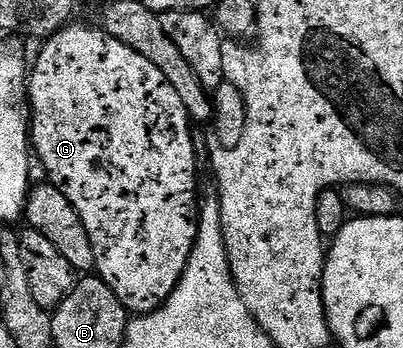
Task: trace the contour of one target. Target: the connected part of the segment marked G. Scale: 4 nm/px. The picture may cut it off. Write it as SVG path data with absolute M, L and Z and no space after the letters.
M70 23L68 28L48 37L41 48L41 53L35 56L29 73L29 106L31 109L31 148L41 159L43 167L49 171L48 179L52 185L70 199L72 206L78 211L87 234L90 235L91 246L94 247L96 275L123 302L126 313L144 314L162 308L169 301L169 296L183 278L183 270L191 258L191 250L197 237L197 222L199 219L199 196L197 200L197 152L193 149L193 132L187 110L183 106L183 98L175 94L175 86L163 78L159 66L151 66L143 54L135 54L123 42L108 36L100 27L88 28L85 24Z

